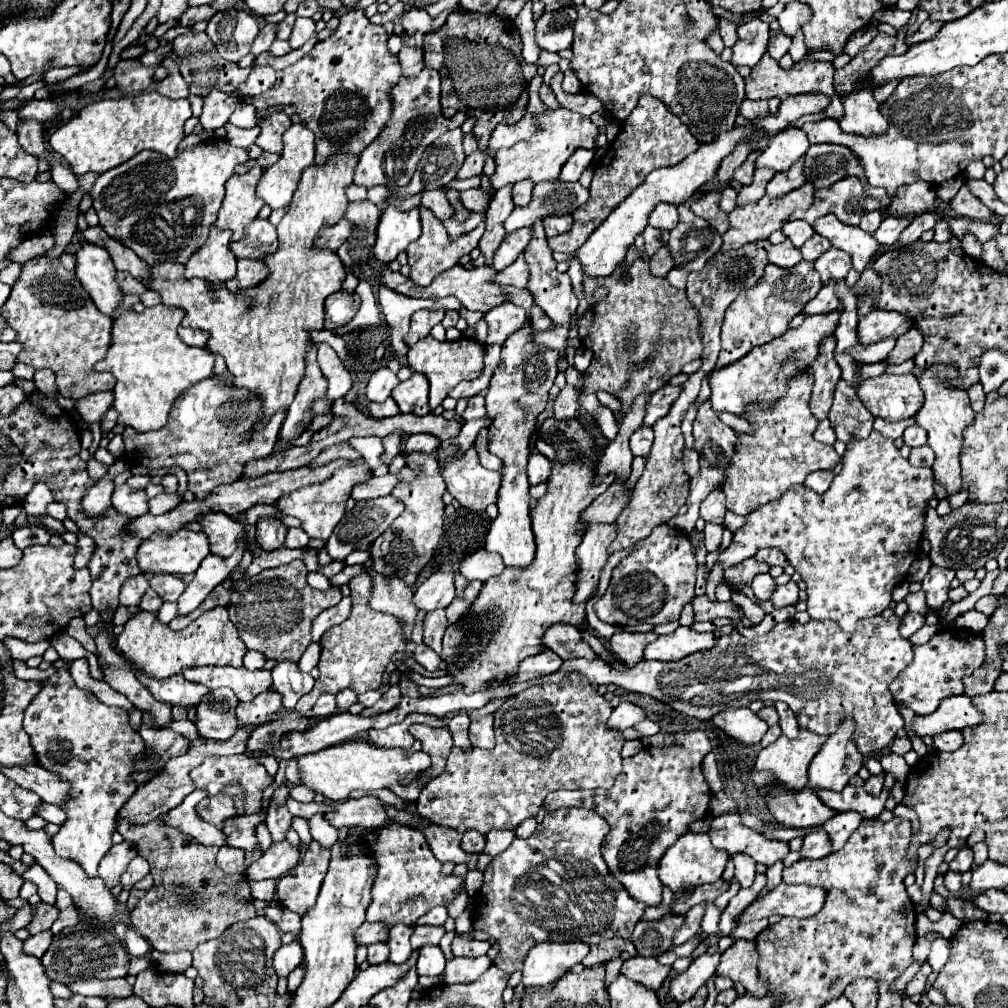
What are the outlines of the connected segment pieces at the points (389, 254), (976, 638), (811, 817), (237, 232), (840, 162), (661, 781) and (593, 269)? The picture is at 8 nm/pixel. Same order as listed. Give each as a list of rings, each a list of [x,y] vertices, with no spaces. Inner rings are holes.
[[[387,207],[377,227],[377,241],[373,253],[379,261],[391,263],[419,235],[421,235],[421,217],[417,207],[411,211],[399,211],[397,207]]]
[[[953,629],[939,631],[933,635],[931,641],[923,645],[915,645],[915,657],[909,667],[905,667],[897,679],[889,685],[895,701],[899,701],[899,707],[911,709],[915,715],[931,715],[937,711],[943,699],[951,695],[963,693],[963,677],[971,675],[975,669],[981,667],[985,661],[985,643],[979,633]]]
[[[751,769],[751,777],[755,787],[767,791],[767,801],[769,801],[767,807],[773,813],[773,817],[785,827],[813,829],[821,827],[829,817],[837,815],[837,811],[829,809],[817,797],[817,793],[807,787],[799,793],[789,793],[785,789],[777,789],[769,773],[757,773],[755,769]]]
[[[253,167],[249,173],[233,175],[225,183],[225,199],[215,225],[219,229],[231,229],[233,241],[241,241],[245,237],[247,227],[253,223],[259,209],[265,205],[255,195],[255,187],[261,175],[261,167]]]
[[[811,145],[805,159],[805,181],[811,183],[817,191],[829,189],[829,185],[841,181],[841,177],[861,177],[867,183],[865,169],[861,169],[861,161],[849,147],[841,145]]]
[[[697,729],[697,731],[679,731],[679,733],[671,733],[671,735],[675,737],[675,743],[673,743],[673,745],[643,747],[637,755],[623,759],[623,773],[617,775],[617,781],[615,781],[615,785],[613,785],[609,791],[605,791],[605,789],[593,789],[593,791],[585,791],[585,789],[581,789],[581,791],[563,791],[563,789],[561,789],[561,791],[553,791],[553,793],[549,793],[549,797],[545,797],[545,807],[547,807],[547,809],[557,809],[557,807],[591,807],[597,815],[601,815],[605,821],[609,821],[611,829],[609,829],[605,841],[603,841],[603,845],[601,845],[601,853],[603,853],[603,859],[605,859],[605,863],[607,863],[607,867],[609,867],[609,873],[611,873],[617,881],[623,883],[623,887],[627,889],[627,893],[629,893],[635,901],[641,901],[641,903],[645,903],[647,907],[657,905],[657,903],[661,901],[663,883],[661,883],[659,877],[657,877],[657,865],[659,865],[661,855],[663,855],[683,833],[689,831],[689,823],[695,823],[695,821],[703,819],[705,813],[709,813],[709,801],[711,801],[711,789],[709,789],[707,781],[703,779],[703,771],[701,771],[703,757],[705,757],[707,753],[711,753],[711,749],[713,749],[713,747],[711,747],[711,739],[707,737],[707,733],[705,733],[703,729]]]
[[[735,127],[733,131],[721,133],[713,143],[709,145],[701,145],[693,155],[685,157],[681,163],[673,165],[673,167],[663,167],[663,169],[655,169],[653,173],[649,173],[649,177],[645,179],[643,185],[639,185],[621,205],[617,205],[617,209],[613,209],[613,213],[609,213],[609,217],[603,221],[601,227],[597,227],[587,243],[575,251],[577,259],[583,265],[583,271],[591,277],[599,277],[599,275],[611,275],[615,271],[615,267],[625,259],[627,247],[635,241],[635,237],[639,233],[643,233],[643,229],[647,227],[647,217],[653,211],[653,207],[661,201],[673,203],[673,205],[681,205],[685,203],[705,181],[709,181],[715,171],[719,169],[719,163],[725,155],[729,155],[733,151],[733,145],[741,139],[747,139],[753,147],[753,151],[757,149],[765,149],[765,139],[759,139],[755,135],[755,129],[751,127]]]

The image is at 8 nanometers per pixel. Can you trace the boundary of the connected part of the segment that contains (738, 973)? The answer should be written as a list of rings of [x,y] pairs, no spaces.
[[[739,939],[725,953],[721,953],[721,963],[717,965],[717,975],[729,977],[733,983],[741,983],[749,995],[765,997],[765,983],[757,975],[757,949],[755,941]]]

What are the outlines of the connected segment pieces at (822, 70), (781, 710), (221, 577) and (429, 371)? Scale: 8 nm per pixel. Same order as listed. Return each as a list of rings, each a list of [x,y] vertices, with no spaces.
[[[803,59],[803,61],[795,63],[789,71],[781,71],[781,73],[785,73],[785,79],[765,81],[765,85],[763,85],[763,99],[769,101],[769,99],[773,99],[773,97],[779,97],[781,101],[785,101],[785,99],[797,97],[797,95],[823,93],[823,95],[827,95],[827,97],[831,99],[831,105],[827,105],[827,107],[821,111],[821,115],[833,117],[833,119],[839,121],[839,117],[841,117],[841,113],[843,113],[843,103],[841,103],[841,97],[837,97],[837,95],[833,93],[833,71],[835,71],[835,69],[833,69],[831,63],[825,63],[825,61],[817,63],[817,61],[811,61],[811,59]]]
[[[781,701],[775,703],[775,709],[779,713],[779,727],[783,729],[783,735],[789,737],[789,739],[795,739],[799,735],[799,725],[795,721],[793,711],[785,703],[781,703]]]
[[[237,549],[231,557],[219,557],[219,555],[209,555],[203,559],[203,563],[199,565],[195,579],[187,585],[187,589],[181,593],[181,597],[177,599],[177,615],[185,617],[191,611],[195,611],[205,597],[219,585],[223,583],[229,573],[235,569],[235,565],[241,561],[243,551]]]
[[[425,337],[425,339],[417,341],[413,347],[409,347],[409,353],[407,353],[409,367],[417,373],[423,373],[429,379],[429,385],[431,385],[429,407],[431,409],[441,405],[443,399],[449,395],[449,391],[457,383],[461,383],[465,379],[475,379],[481,373],[483,351],[485,351],[483,345],[479,345],[473,339],[465,339],[465,337],[461,337],[459,341],[437,341],[433,337]]]

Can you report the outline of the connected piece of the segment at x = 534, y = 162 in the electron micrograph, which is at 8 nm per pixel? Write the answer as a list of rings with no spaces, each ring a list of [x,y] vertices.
[[[559,105],[557,109],[547,107],[543,113],[539,113],[535,117],[535,121],[541,121],[539,131],[527,139],[527,141],[519,141],[517,145],[509,147],[509,149],[499,149],[495,155],[495,173],[491,177],[491,185],[495,189],[507,185],[507,183],[517,183],[523,181],[525,177],[533,179],[533,183],[541,183],[541,181],[555,181],[559,177],[559,171],[563,167],[563,163],[579,149],[597,149],[597,135],[599,129],[597,125],[593,125],[593,121],[577,111],[565,109],[563,105]]]

